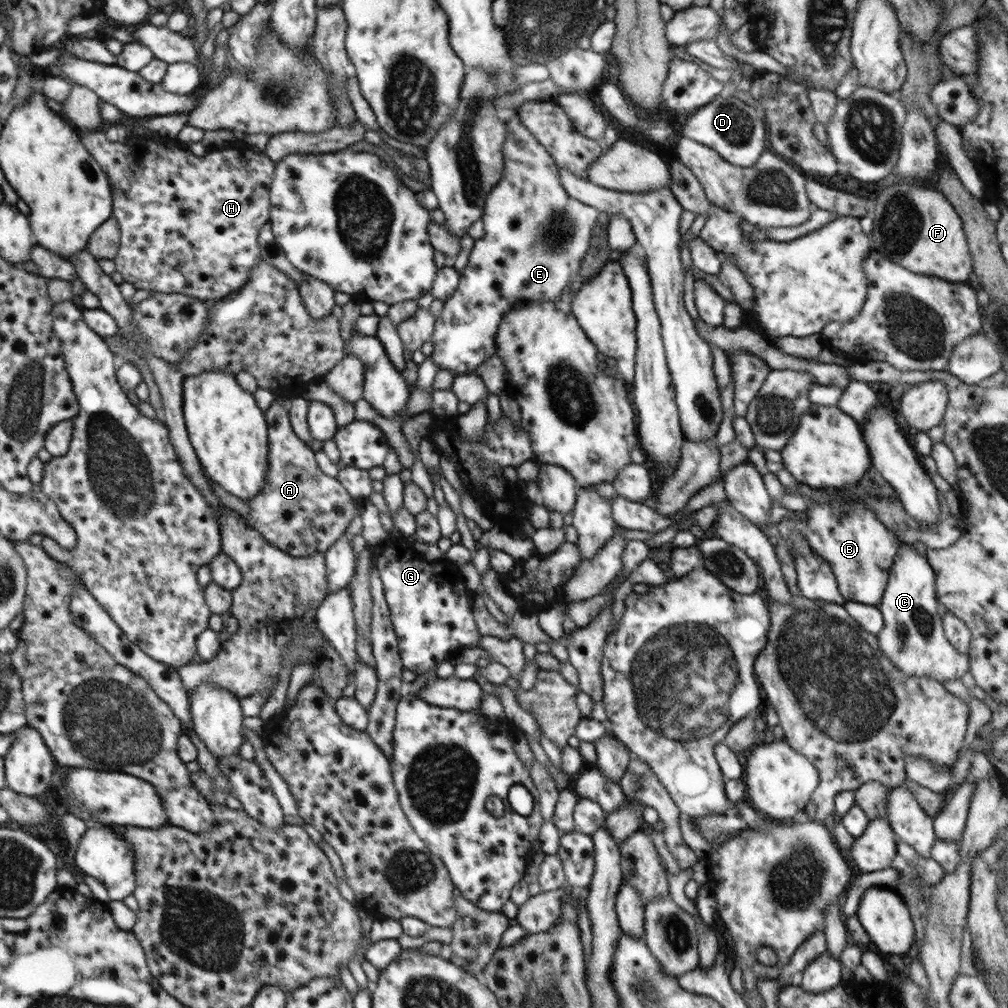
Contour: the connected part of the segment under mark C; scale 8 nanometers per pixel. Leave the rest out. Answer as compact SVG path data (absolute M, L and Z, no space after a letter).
M903 543L889 572L882 602L879 604L884 626L877 634L880 650L906 676L929 676L938 682L961 678L969 670L969 655L959 653L950 644L938 615L935 588L936 573L930 563L914 551L912 543Z

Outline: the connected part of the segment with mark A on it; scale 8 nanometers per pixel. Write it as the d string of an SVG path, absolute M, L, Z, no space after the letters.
M276 401L270 405L270 407L265 412L265 419L268 423L268 471L266 471L266 479L264 479L264 487L260 489L260 493L256 495L254 498L250 500L246 500L246 504L250 508L250 513L248 516L243 517L239 513L235 512L234 510L230 510L230 508L222 509L222 512L234 512L242 522L246 522L246 526L250 529L257 530L258 533L261 534L270 544L277 546L282 552L289 554L293 557L309 557L311 554L314 553L325 553L330 546L334 544L343 534L348 530L350 523L354 520L354 517L358 515L358 508L359 508L359 500L352 498L350 494L343 488L342 484L337 480L337 478L330 478L330 476L326 476L320 470L318 464L315 460L315 453L310 446L304 444L301 438L298 438L298 435L293 431L291 427L291 422L289 421L289 412L287 411L287 406L282 406Z

